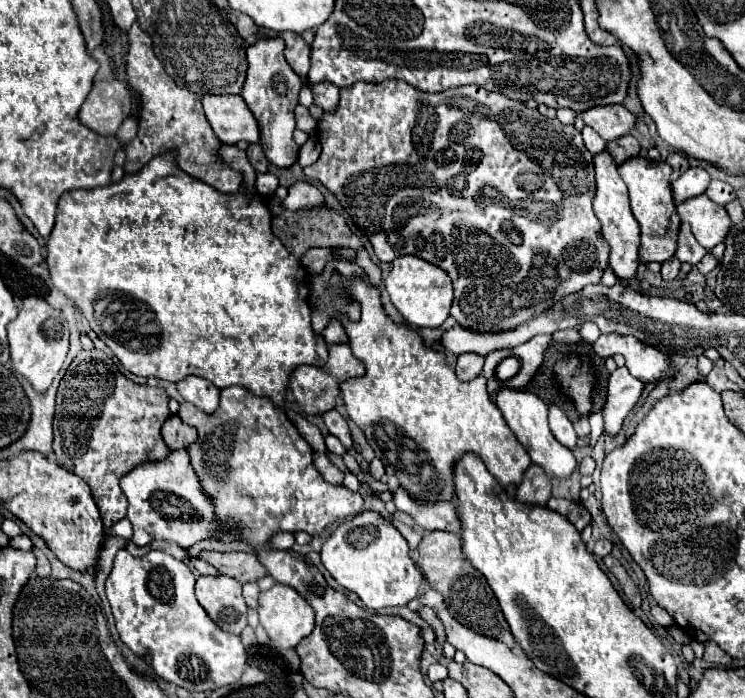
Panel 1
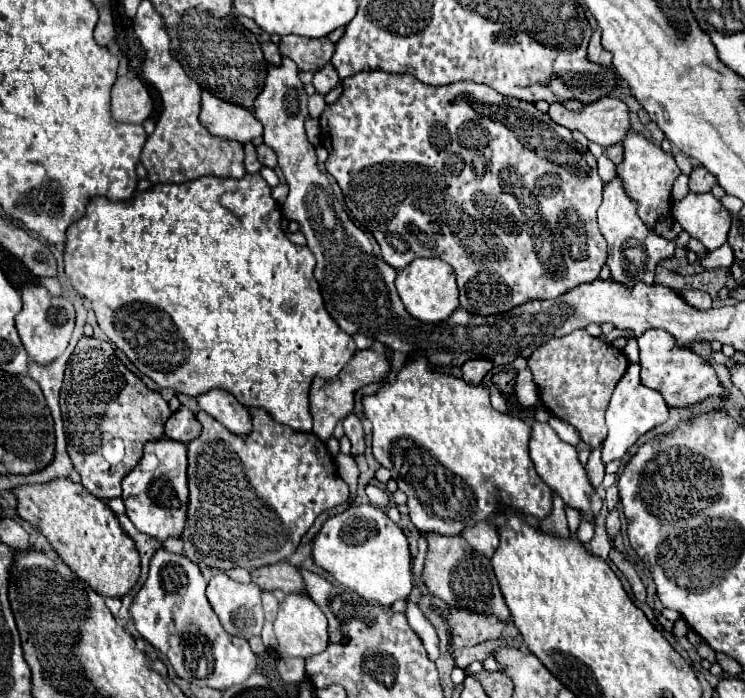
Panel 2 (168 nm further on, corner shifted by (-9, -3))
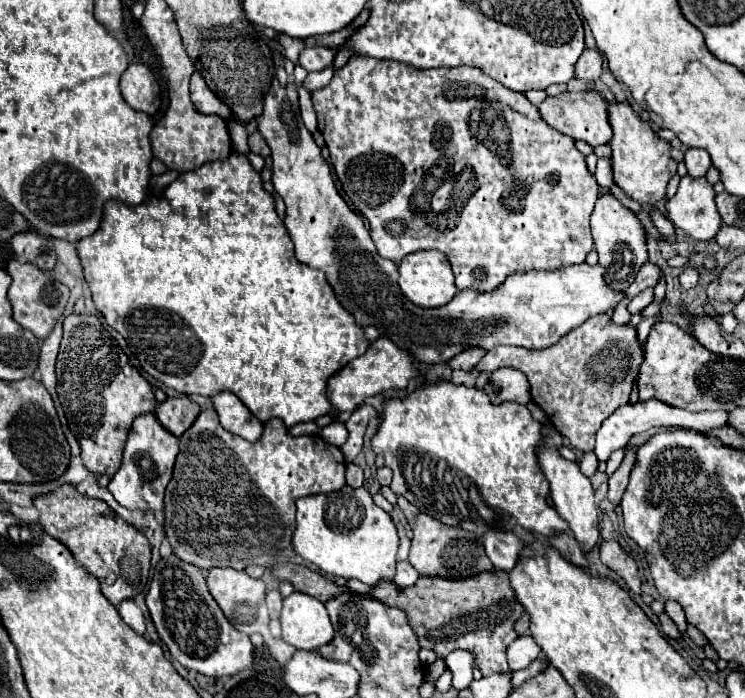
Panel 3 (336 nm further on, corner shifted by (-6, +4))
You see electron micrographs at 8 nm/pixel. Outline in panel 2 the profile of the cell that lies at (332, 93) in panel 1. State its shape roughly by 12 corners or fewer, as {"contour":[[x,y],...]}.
{"contour":[[329,62],[313,74],[311,84],[319,94],[327,94],[339,82]]}

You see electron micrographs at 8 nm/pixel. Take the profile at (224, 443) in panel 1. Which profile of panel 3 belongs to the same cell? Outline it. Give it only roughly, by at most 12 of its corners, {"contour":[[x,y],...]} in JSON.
{"contour":[[320,435],[180,437],[166,537],[198,569],[272,565],[296,499],[346,485]]}

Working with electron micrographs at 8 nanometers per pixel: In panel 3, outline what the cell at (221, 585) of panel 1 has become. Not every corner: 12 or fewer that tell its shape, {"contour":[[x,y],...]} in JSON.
{"contour":[[216,567],[208,589],[238,631],[268,631],[266,587]]}

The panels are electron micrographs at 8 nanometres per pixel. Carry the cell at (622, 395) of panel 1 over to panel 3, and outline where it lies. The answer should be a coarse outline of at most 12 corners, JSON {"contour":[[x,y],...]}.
{"contour":[[658,399],[626,403],[596,433],[596,457],[624,449],[632,435],[680,425],[722,427],[726,411],[690,413]]}

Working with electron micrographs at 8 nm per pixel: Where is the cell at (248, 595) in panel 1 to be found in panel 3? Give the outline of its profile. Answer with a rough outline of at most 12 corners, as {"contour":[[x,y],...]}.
{"contour":[[278,589],[266,593],[270,619],[280,617],[282,595]]}

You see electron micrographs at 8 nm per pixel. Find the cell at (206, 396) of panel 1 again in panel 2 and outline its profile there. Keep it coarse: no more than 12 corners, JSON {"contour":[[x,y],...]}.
{"contour":[[227,390],[197,398],[201,410],[237,436],[251,434],[251,414]]}

